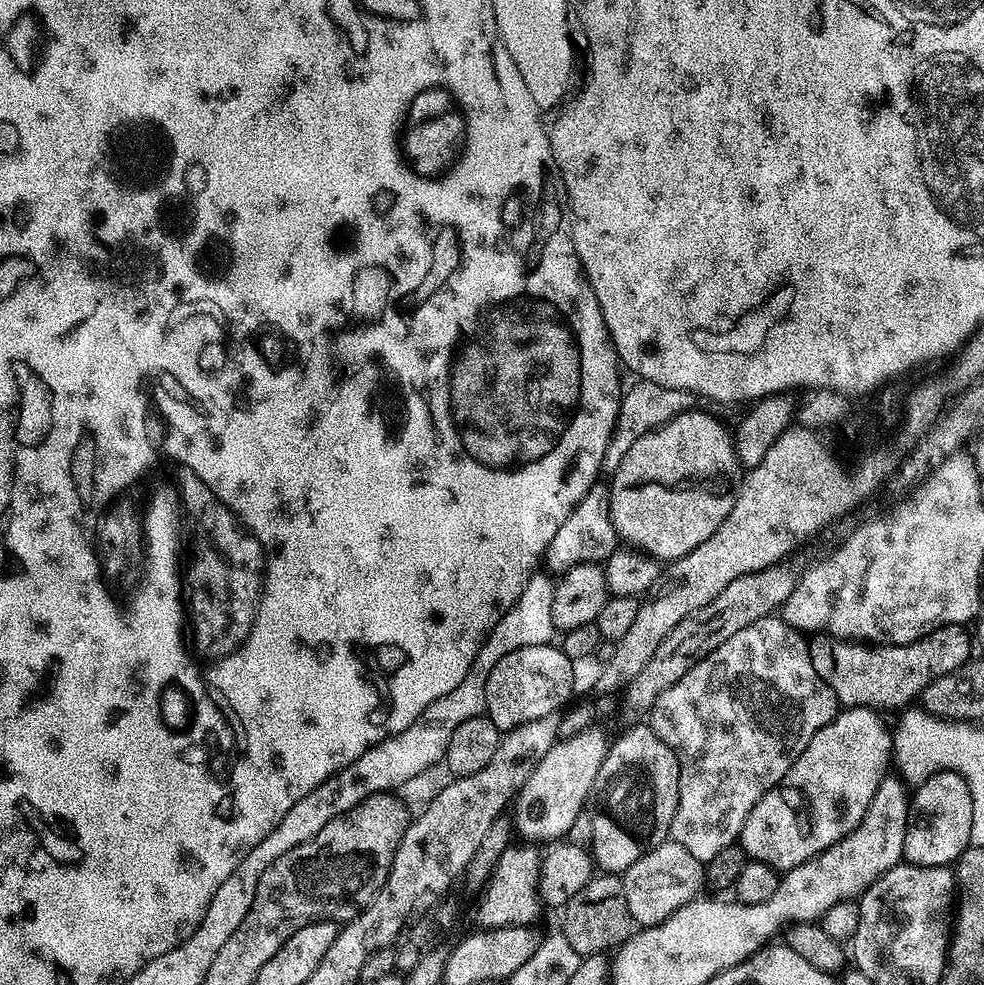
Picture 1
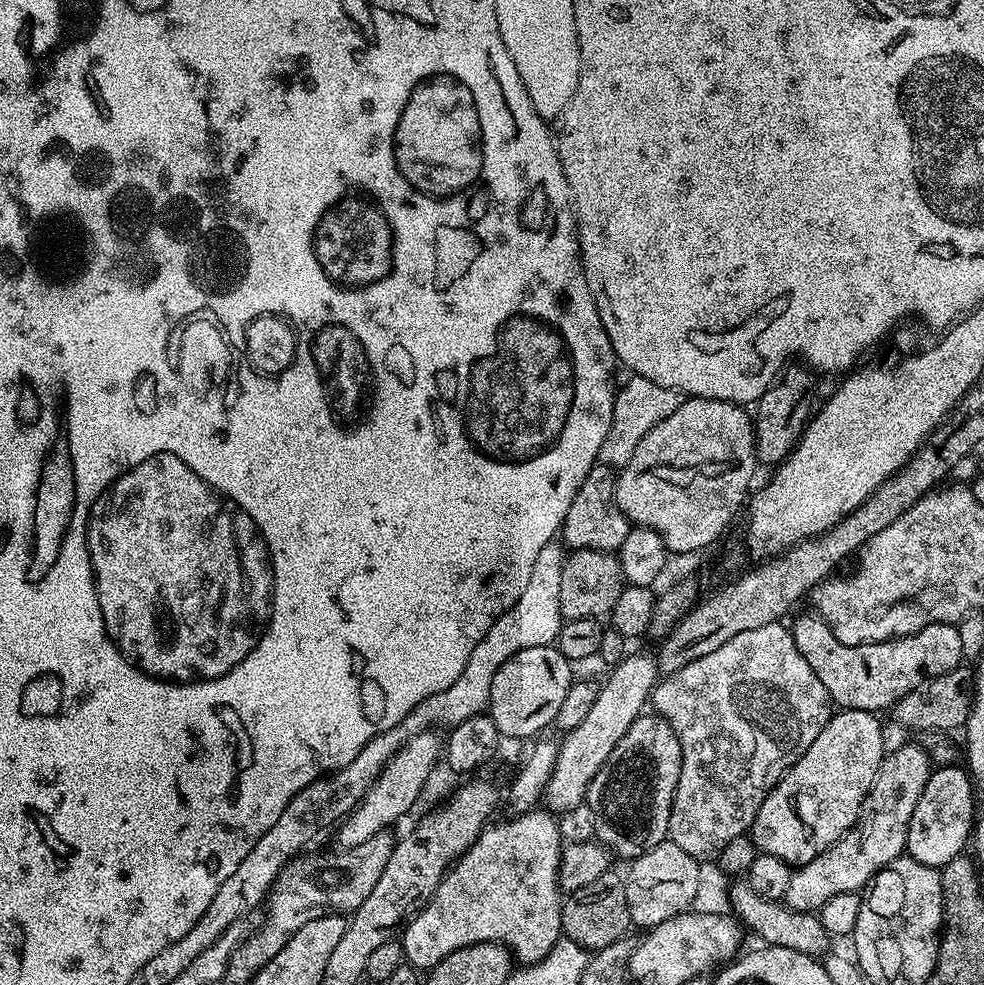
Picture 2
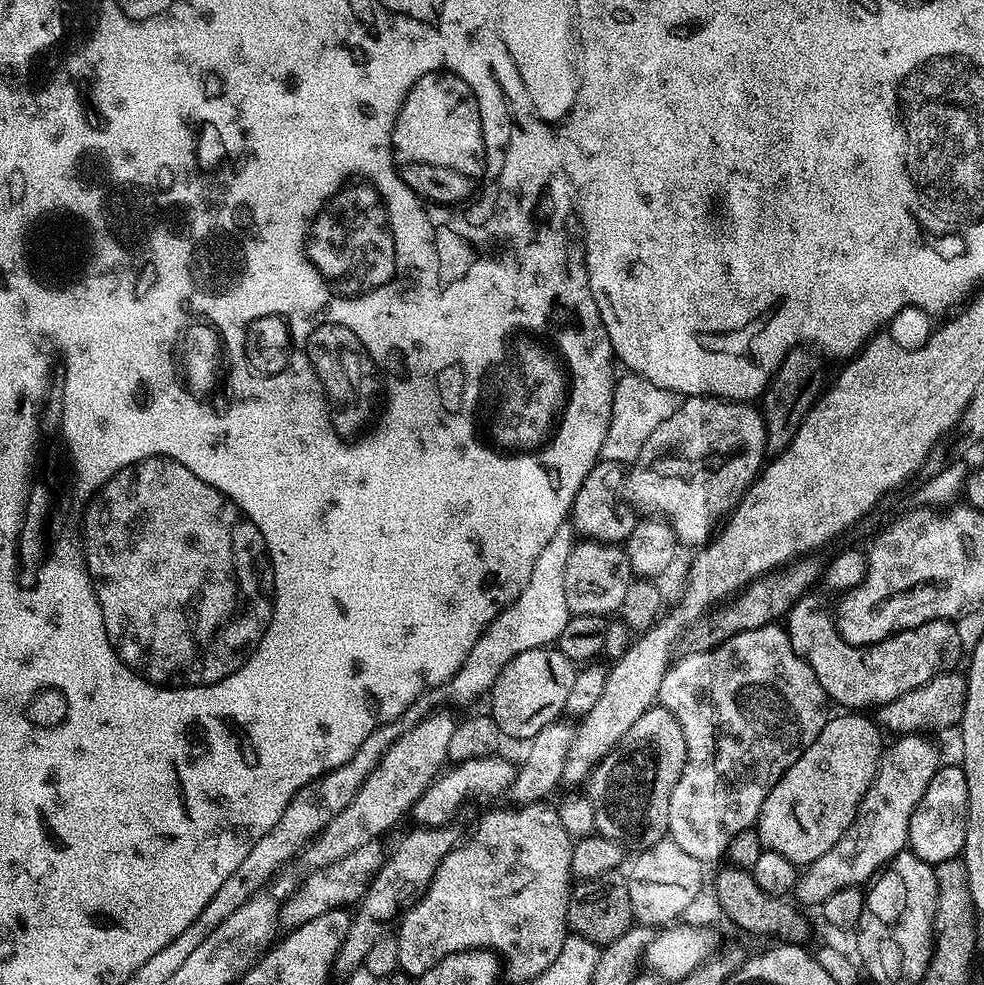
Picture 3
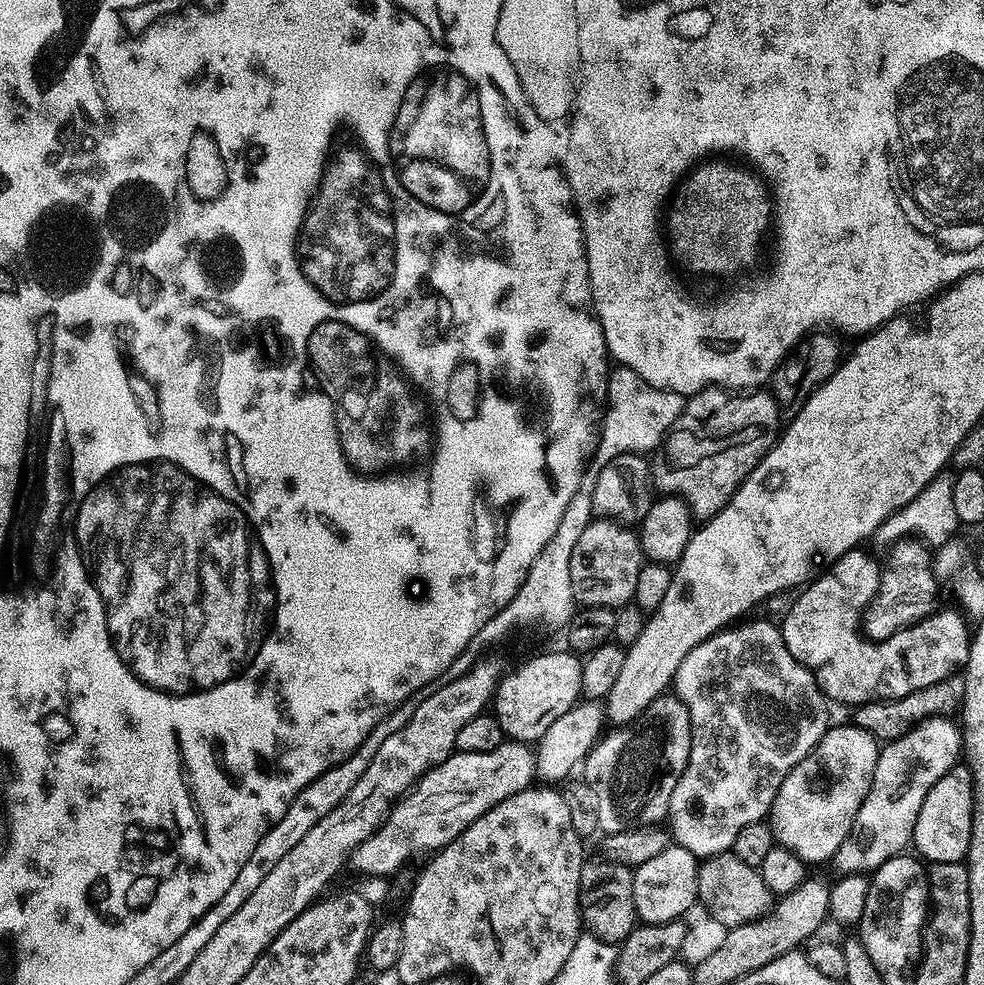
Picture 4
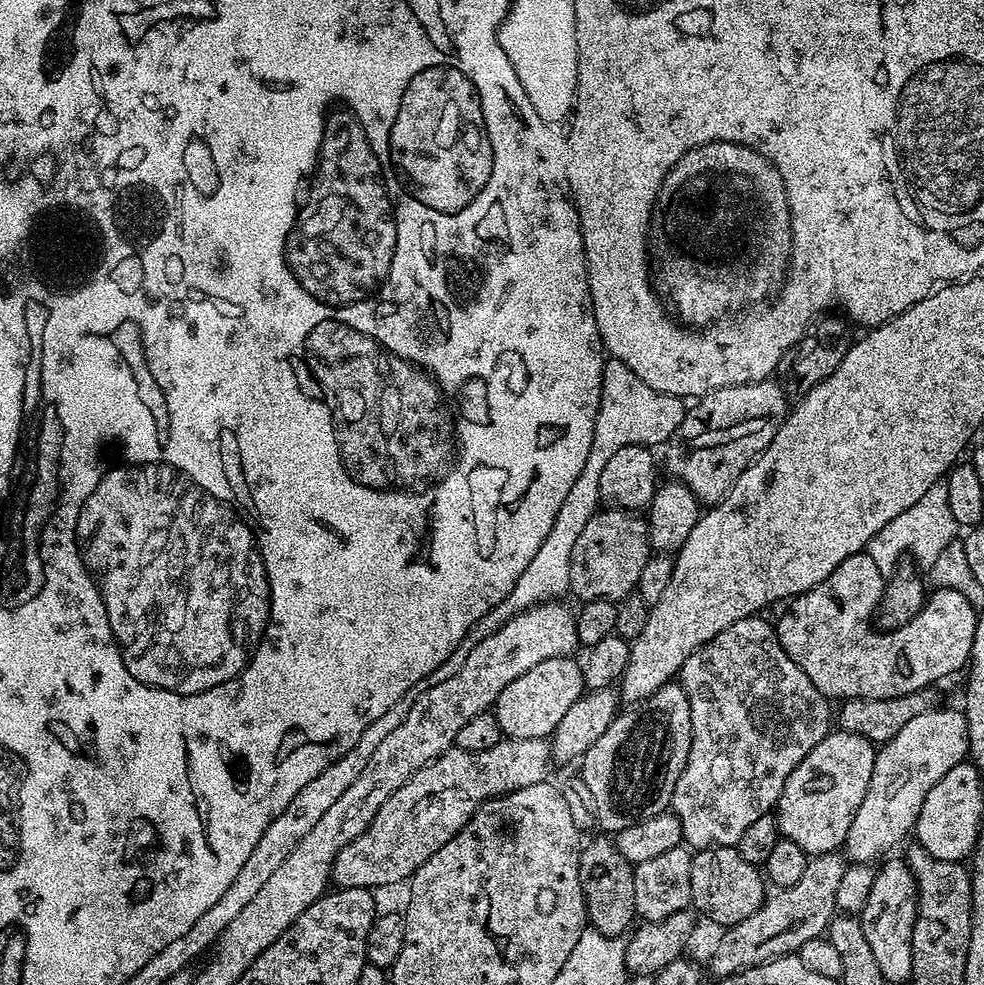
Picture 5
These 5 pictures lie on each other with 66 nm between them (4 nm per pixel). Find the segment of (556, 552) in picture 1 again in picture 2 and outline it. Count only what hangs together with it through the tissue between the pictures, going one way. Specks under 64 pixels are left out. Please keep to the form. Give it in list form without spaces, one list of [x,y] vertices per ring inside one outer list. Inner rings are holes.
[[[599,462],[590,470],[590,474],[586,474],[564,519],[562,540],[569,549],[589,548],[615,553],[625,542],[630,521],[616,501],[616,477],[617,473],[609,465]]]

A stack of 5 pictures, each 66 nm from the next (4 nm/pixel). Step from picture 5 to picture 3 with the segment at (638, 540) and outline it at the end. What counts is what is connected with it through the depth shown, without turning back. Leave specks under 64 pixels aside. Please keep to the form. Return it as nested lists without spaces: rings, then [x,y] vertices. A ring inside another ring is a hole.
[[[581,539],[572,547],[570,559],[566,561],[566,606],[569,613],[599,616],[619,613],[622,598],[626,598],[626,590],[630,590],[633,579],[632,564],[620,544]]]

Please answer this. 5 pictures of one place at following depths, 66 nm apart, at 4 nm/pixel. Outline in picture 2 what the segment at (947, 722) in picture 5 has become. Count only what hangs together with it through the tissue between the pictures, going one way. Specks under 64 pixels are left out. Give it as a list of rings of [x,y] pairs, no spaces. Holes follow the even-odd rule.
[[[904,744],[893,752],[891,749],[880,764],[878,774],[874,778],[874,786],[870,786],[870,794],[866,794],[862,802],[862,810],[859,818],[856,819],[855,826],[842,839],[834,842],[834,846],[818,854],[818,858],[799,865],[793,871],[786,897],[788,907],[799,912],[819,913],[820,908],[826,906],[826,902],[830,902],[830,898],[835,898],[838,894],[867,889],[887,864],[905,855],[908,847],[908,823],[914,814],[914,806],[918,806],[918,798],[922,798],[922,790],[926,786],[932,769],[929,753],[925,749],[923,752],[916,744]]]

